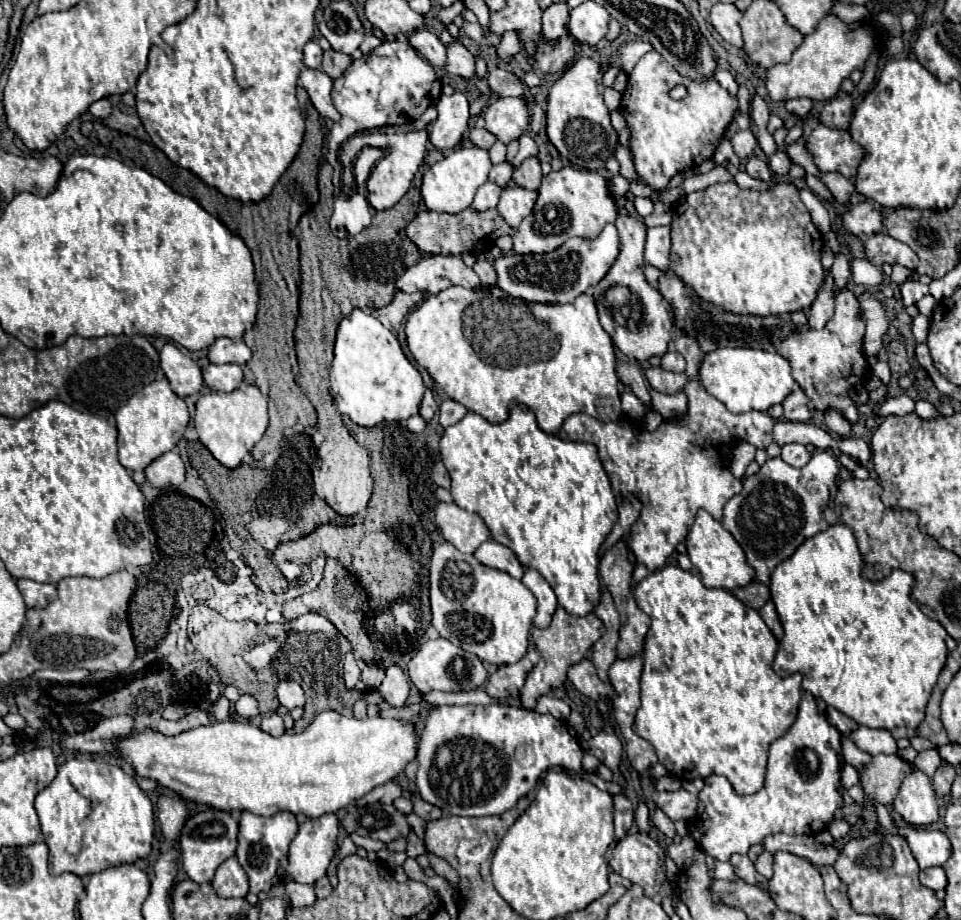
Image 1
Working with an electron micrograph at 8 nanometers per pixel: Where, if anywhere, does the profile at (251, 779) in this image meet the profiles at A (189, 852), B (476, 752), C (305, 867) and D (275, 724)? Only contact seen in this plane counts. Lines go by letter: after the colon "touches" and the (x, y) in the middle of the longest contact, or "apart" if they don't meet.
A: touches (219, 809)
B: touches (417, 743)
C: touches (321, 816)
D: touches (270, 734)

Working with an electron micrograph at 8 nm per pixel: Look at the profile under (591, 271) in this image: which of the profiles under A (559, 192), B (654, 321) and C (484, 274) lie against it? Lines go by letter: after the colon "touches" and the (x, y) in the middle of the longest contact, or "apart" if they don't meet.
A: touches (564, 243)
B: touches (613, 262)
C: touches (492, 266)

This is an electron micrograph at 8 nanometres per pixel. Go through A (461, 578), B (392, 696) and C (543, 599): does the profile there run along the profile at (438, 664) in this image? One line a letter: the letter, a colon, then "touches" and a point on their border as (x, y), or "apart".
A: touches (454, 644)
B: touches (407, 675)
C: apart

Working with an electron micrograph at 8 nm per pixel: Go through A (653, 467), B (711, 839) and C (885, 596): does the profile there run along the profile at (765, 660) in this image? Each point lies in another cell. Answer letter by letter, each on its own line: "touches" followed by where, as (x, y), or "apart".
A: touches (657, 568)
B: touches (766, 761)
C: touches (789, 674)

